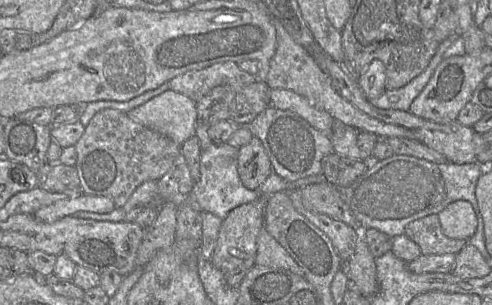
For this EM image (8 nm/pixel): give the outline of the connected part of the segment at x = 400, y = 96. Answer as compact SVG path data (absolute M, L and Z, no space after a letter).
M459 29L456 33L441 42L427 67L409 83L398 89L385 90L378 98L372 100L371 103L381 109L409 111L412 102L422 92L432 77L436 67L443 60L444 52L458 36L460 36Z

